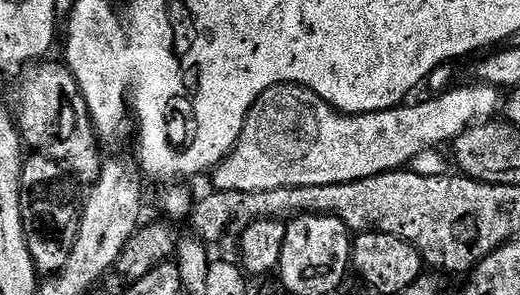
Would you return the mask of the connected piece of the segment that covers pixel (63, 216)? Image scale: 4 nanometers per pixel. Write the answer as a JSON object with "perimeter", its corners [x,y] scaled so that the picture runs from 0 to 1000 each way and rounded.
{"perimeter":[[[58,525],[44,542],[42,590],[38,593],[38,715],[46,729],[46,797],[54,810],[54,851],[62,851],[62,878],[69,892],[75,929],[110,932],[119,922],[131,864],[146,824],[146,797],[158,739],[158,695],[154,692],[152,631],[140,600],[110,559],[96,532]]]}

